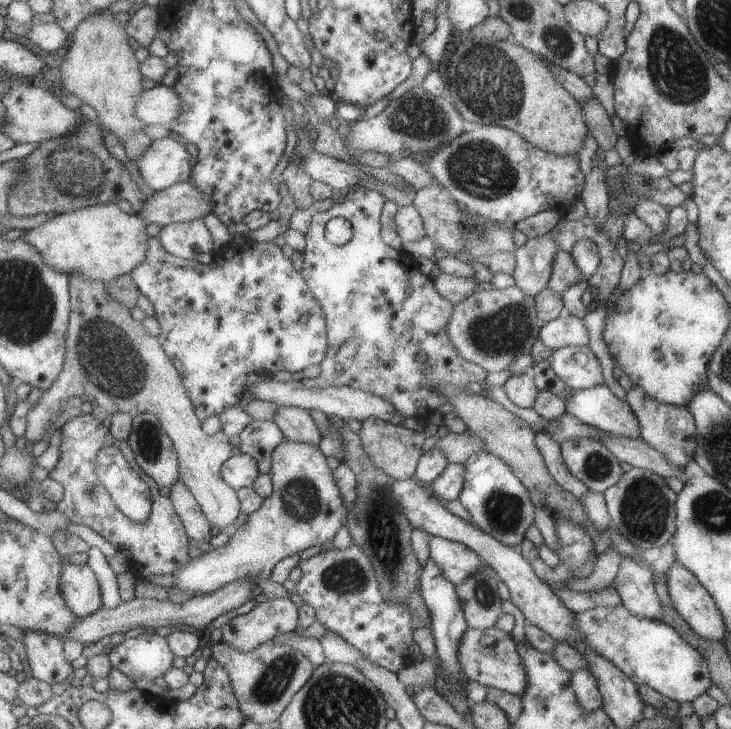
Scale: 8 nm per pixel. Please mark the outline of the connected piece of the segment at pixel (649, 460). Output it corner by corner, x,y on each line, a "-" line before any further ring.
604,434
606,437
599,442
603,443
603,446
606,446
623,466
628,464
631,467
645,469
661,475
664,479
673,476
673,478
685,481
688,477
683,473
683,469
668,463
657,450
651,448
641,437
628,439

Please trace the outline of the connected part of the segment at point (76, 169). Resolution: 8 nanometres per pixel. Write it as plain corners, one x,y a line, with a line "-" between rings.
86,122
75,134
42,141
26,158
26,172
12,189
9,208
14,217
32,217
49,213
65,213
126,200
135,214
145,208
149,196
143,194
131,172
115,156
109,154
97,124

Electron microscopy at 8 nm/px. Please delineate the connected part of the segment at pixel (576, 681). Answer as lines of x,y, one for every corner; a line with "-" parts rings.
586,668
569,673
569,686
575,695
576,703
583,711
597,711
602,706
598,683

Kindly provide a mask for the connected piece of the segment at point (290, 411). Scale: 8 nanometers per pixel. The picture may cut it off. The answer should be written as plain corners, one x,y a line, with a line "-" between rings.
280,405
274,421
283,429
287,440
312,444
320,448
323,436
308,410

